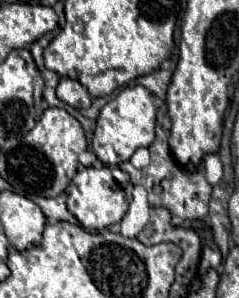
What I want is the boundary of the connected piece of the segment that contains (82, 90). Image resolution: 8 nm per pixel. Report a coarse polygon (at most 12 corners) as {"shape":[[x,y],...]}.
{"shape":[[62,77],[56,89],[64,103],[86,109],[90,95],[76,79]]}

